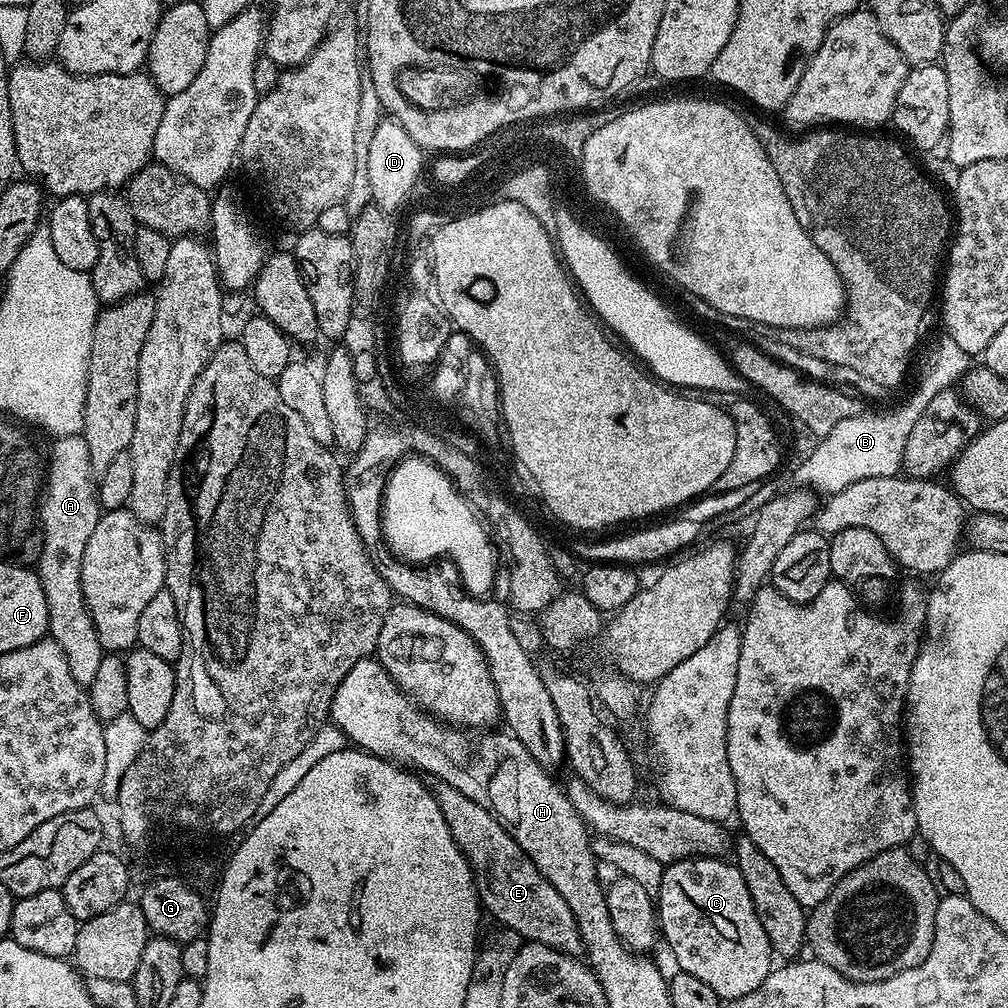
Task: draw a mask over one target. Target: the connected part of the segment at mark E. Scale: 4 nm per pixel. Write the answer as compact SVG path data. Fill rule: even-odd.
M436 780L431 789L442 810L442 818L446 818L446 826L450 826L454 842L472 868L483 911L487 915L489 912L500 923L497 925L509 932L517 932L521 941L550 946L559 952L579 953L582 945L578 922L570 906L566 906L566 898L542 878L538 866L534 866L518 842L506 834L498 818L494 818L492 812L482 810L478 802L470 802L466 794L458 794L458 790L446 782Z

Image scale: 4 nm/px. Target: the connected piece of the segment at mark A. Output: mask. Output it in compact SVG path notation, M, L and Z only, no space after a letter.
M83 435L59 437L51 445L49 458L52 467L47 478L51 487L47 504L44 504L47 548L38 566L48 607L48 636L62 646L62 654L66 654L66 666L70 666L74 682L87 686L94 682L94 674L106 655L98 642L98 630L94 630L94 622L82 594L82 554L86 554L86 542L90 542L90 534L94 534L94 526L98 526L102 509L96 499L97 481Z

